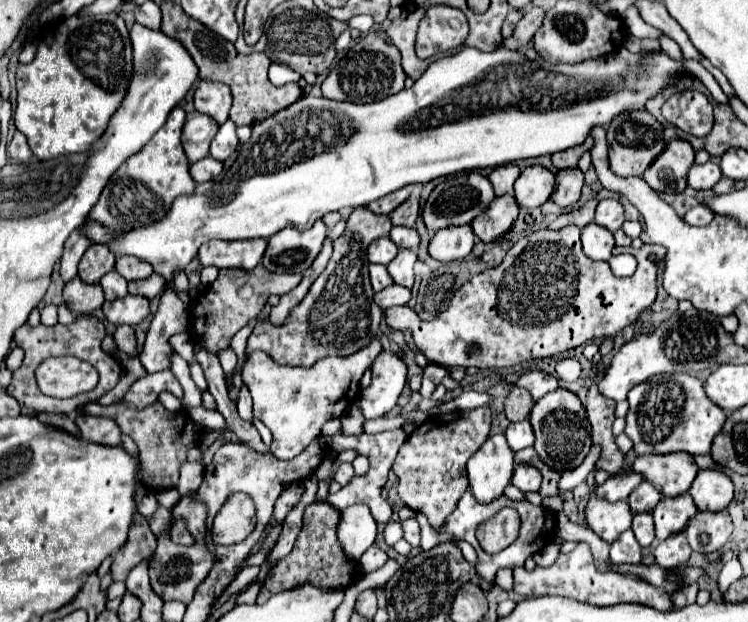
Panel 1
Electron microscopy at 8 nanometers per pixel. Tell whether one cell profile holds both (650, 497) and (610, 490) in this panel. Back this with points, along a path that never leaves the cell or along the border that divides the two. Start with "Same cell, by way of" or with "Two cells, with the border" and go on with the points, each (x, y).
Two cells, with the border (627, 500), (629, 498), (629, 495), (631, 495), (631, 493), (641, 483), (643, 483), (644, 480)

